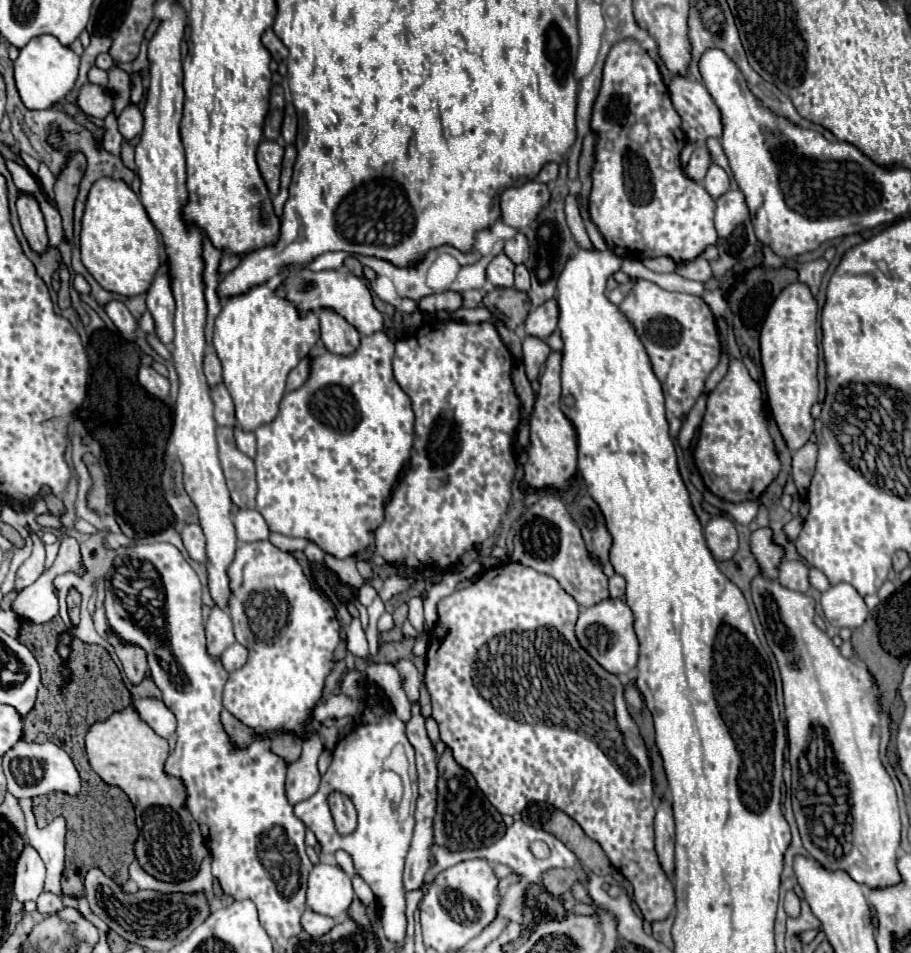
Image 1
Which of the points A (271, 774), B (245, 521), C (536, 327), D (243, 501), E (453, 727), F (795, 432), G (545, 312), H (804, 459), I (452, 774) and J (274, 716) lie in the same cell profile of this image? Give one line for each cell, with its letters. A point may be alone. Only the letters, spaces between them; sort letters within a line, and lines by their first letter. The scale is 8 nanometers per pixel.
A
B
C G
D
E
F
H
I
J

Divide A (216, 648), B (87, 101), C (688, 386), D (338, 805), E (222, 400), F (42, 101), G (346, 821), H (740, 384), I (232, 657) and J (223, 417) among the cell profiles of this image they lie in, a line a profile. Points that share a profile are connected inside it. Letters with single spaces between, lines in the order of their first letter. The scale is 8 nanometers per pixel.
A
B
C
D G
E J
F
H
I

